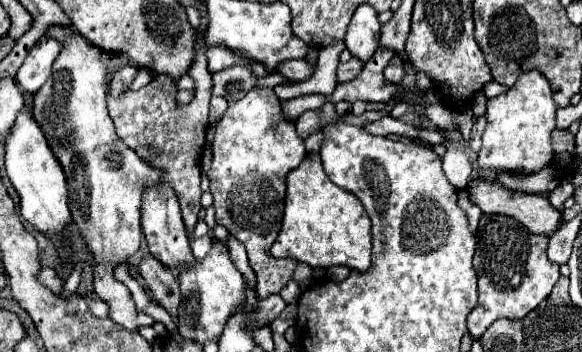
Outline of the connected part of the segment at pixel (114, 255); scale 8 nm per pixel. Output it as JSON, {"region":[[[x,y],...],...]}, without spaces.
{"region":[[[80,35],[68,37],[52,67],[52,77],[34,95],[32,117],[66,173],[70,213],[92,255],[92,289],[110,307],[110,319],[116,325],[138,331],[154,325],[154,319],[146,313],[142,317],[128,287],[114,277],[114,269],[138,251],[142,243],[142,191],[158,183],[165,171],[146,165],[114,131],[106,107],[106,73],[108,67],[120,69],[122,65],[126,65],[124,55],[106,53]]]}

